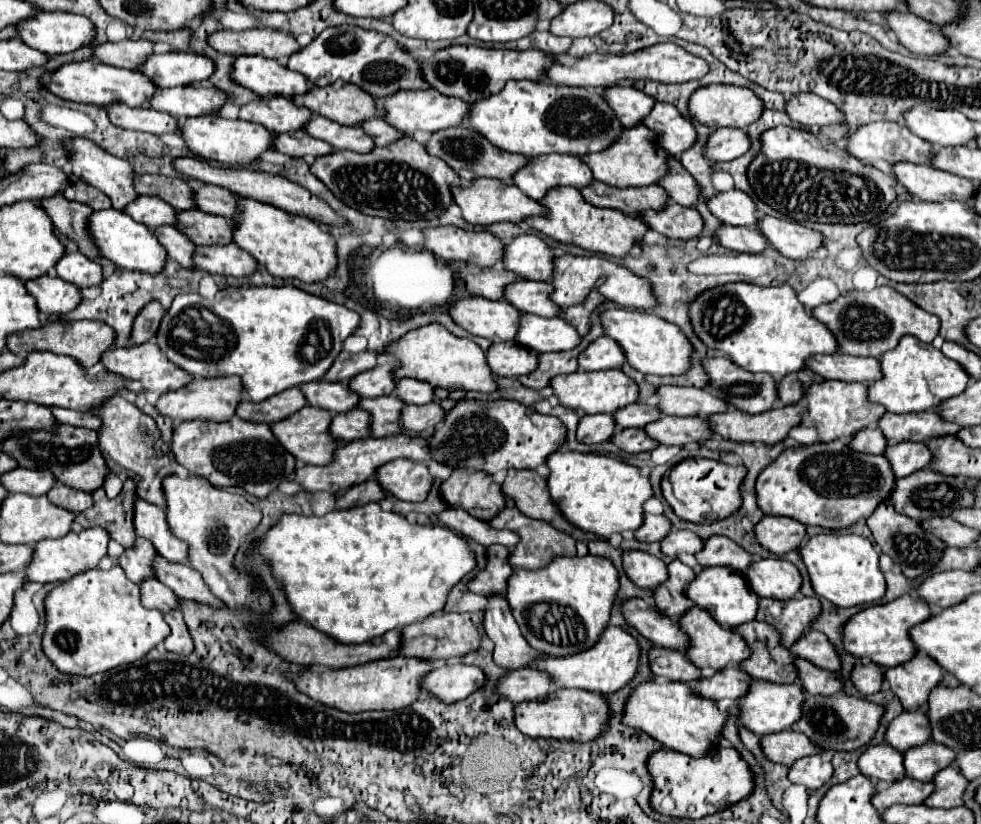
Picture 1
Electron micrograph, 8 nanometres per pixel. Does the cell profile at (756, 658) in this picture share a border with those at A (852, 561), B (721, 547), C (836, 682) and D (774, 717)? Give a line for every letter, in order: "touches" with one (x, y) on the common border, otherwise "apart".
A: apart
B: apart
C: touches (795, 667)
D: touches (777, 682)

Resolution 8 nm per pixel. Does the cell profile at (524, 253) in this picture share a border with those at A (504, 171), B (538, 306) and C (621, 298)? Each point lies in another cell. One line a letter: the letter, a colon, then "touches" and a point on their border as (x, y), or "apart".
A: apart
B: touches (531, 279)
C: touches (552, 267)

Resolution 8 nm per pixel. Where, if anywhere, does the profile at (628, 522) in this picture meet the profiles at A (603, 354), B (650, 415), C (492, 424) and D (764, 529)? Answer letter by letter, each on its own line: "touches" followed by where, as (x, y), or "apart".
A: apart
B: apart
C: touches (549, 455)
D: apart

